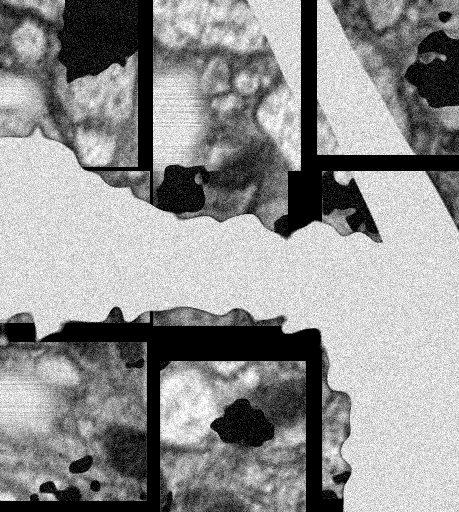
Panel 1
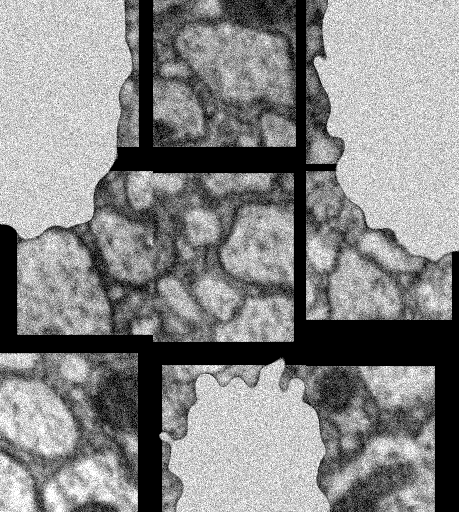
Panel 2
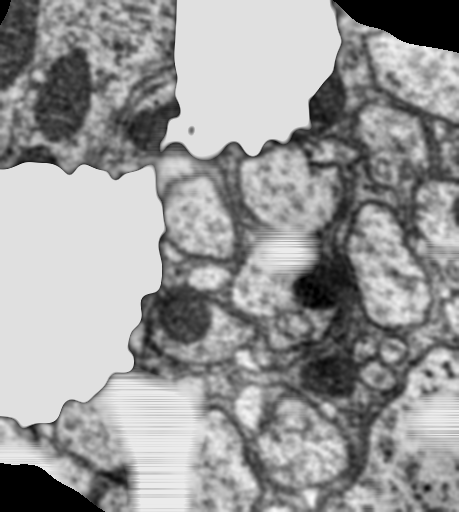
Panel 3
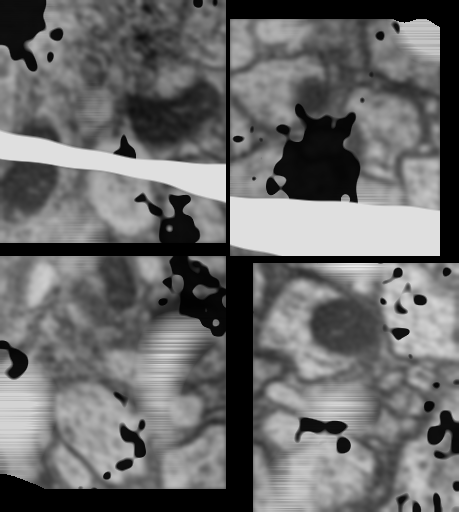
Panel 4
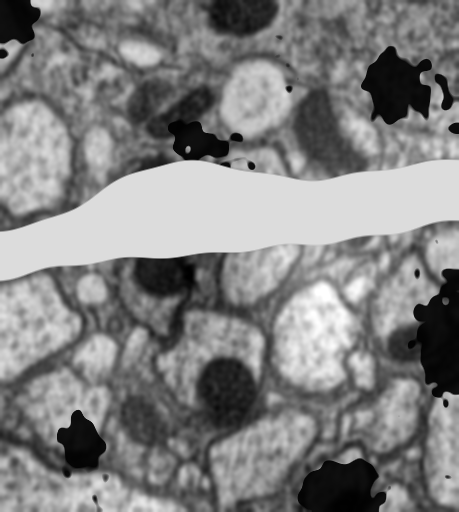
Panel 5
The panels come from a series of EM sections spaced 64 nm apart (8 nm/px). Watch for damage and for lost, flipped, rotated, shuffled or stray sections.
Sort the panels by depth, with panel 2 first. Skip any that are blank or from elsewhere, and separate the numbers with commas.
2, 4, 5, 1, 3

